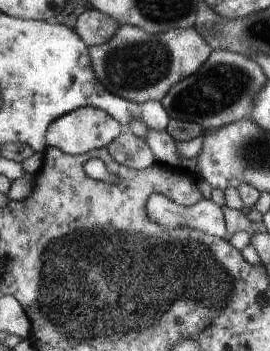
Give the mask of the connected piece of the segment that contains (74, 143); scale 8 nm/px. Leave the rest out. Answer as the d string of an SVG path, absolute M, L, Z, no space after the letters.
M82 107L63 115L51 125L47 133L48 146L80 155L108 148L123 131L123 125L105 109Z

